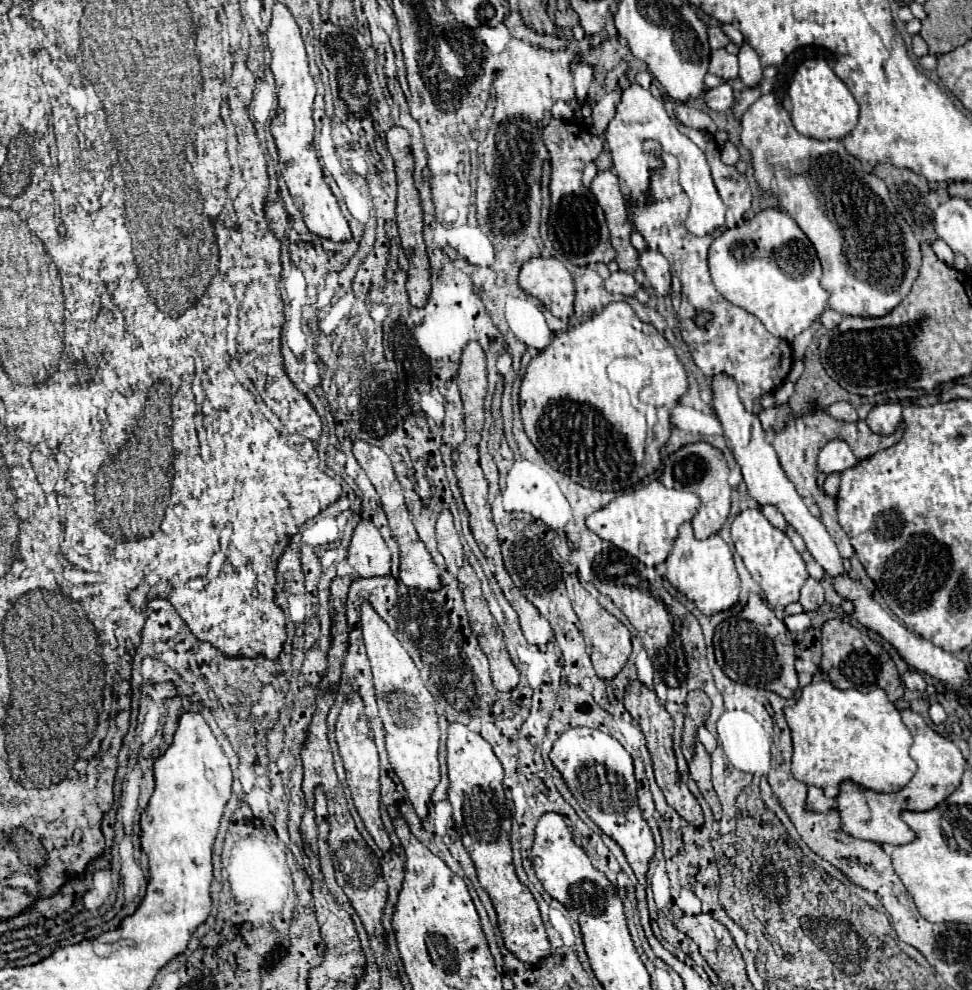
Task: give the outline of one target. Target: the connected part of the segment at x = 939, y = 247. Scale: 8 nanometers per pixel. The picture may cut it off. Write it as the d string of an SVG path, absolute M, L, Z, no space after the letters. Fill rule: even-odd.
M936 240L936 242L932 244L932 248L934 248L936 256L938 256L942 262L946 262L948 266L952 266L952 262L954 262L954 252L950 250L950 246L948 246L944 240Z

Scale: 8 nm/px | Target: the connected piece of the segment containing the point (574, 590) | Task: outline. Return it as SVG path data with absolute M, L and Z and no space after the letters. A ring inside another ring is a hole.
M572 574L568 576L566 580L566 588L568 588L568 596L572 600L572 606L574 606L574 612L578 614L580 622L582 622L582 628L584 628L584 636L588 638L590 646L592 646L592 652L590 652L590 658L592 658L592 664L594 664L594 670L600 678L604 680L612 680L626 664L630 652L632 652L632 636L630 636L630 630L616 618L612 616L610 612L606 612L598 600L588 594L582 584L578 582L578 576Z

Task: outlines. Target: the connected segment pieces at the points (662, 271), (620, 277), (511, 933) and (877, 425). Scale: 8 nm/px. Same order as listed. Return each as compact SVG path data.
M646 250L640 254L640 264L644 268L646 280L650 282L656 296L670 294L670 264L668 260L654 250Z
M618 270L618 272L610 274L610 278L606 280L606 290L608 292L614 292L614 294L634 296L634 292L636 292L636 280L628 272Z
M450 724L448 728L448 800L452 804L452 818L456 830L468 850L482 888L488 892L496 914L498 926L506 948L522 962L534 964L550 956L550 942L540 918L538 904L530 890L518 880L512 864L510 846L510 814L506 808L502 788L504 768L494 754L492 746L478 734L468 730L464 724Z
M888 402L888 404L878 404L870 410L866 424L878 432L878 434L892 434L900 420L902 420L902 404L900 402Z

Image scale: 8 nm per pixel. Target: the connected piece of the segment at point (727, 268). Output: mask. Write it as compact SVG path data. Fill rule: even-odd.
M762 210L754 218L746 220L738 228L722 232L708 252L710 274L718 292L732 304L744 308L746 312L754 314L768 332L774 336L792 342L800 332L804 332L828 306L828 292L820 286L820 260L812 242L800 230L800 226L782 210Z

